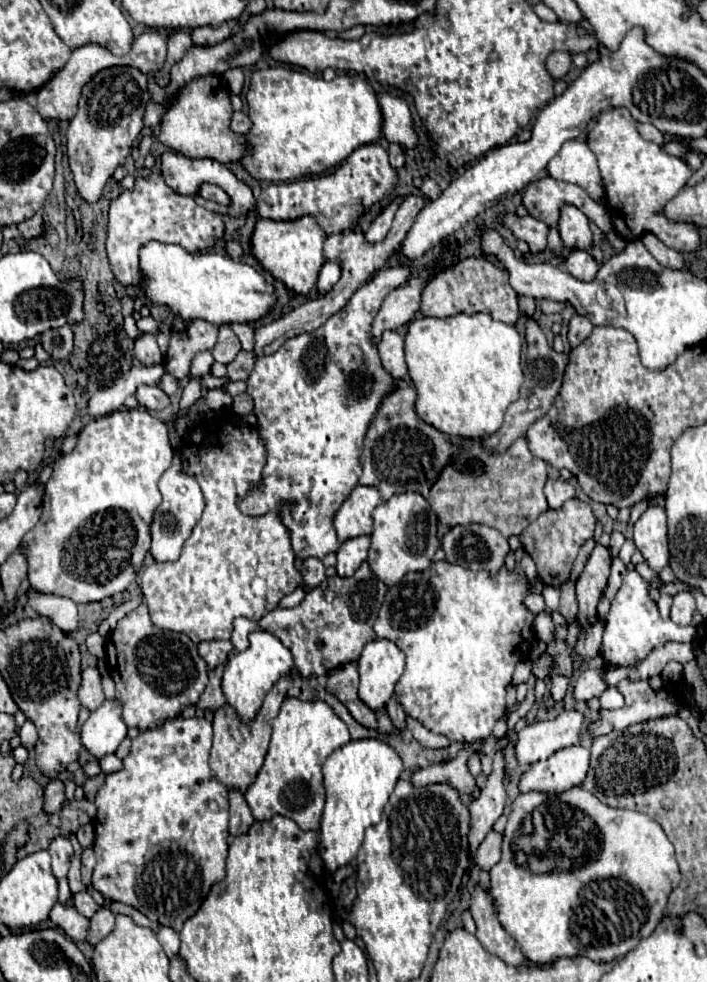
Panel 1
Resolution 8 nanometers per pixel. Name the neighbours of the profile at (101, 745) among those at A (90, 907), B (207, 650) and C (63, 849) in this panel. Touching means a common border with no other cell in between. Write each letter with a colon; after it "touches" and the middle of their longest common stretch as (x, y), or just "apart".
A: apart
B: apart
C: apart

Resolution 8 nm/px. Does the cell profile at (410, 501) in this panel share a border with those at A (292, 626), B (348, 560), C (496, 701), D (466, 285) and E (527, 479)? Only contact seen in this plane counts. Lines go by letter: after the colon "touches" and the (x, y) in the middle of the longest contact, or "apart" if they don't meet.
A: touches (376, 575)
B: touches (368, 548)
C: touches (411, 572)
D: apart
E: touches (432, 509)

